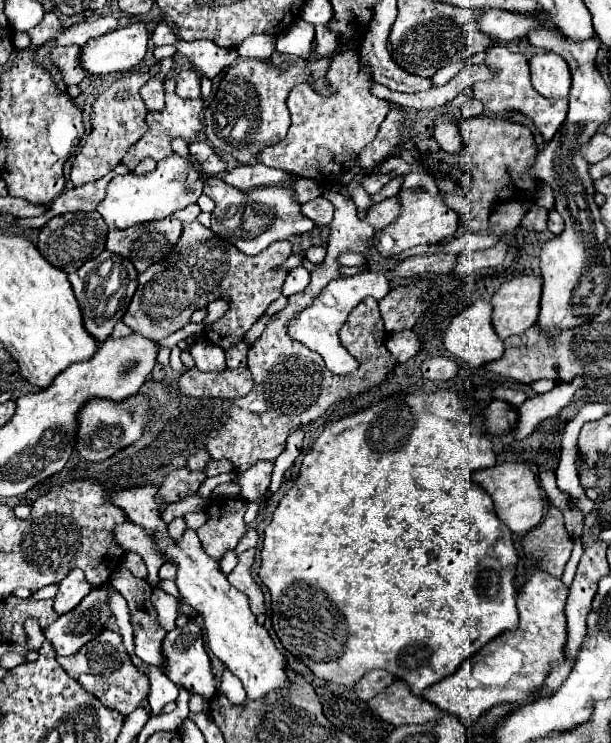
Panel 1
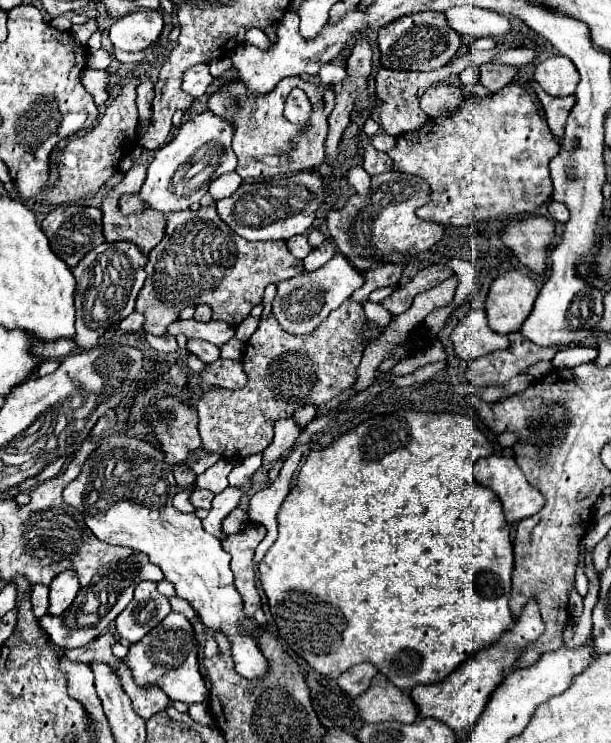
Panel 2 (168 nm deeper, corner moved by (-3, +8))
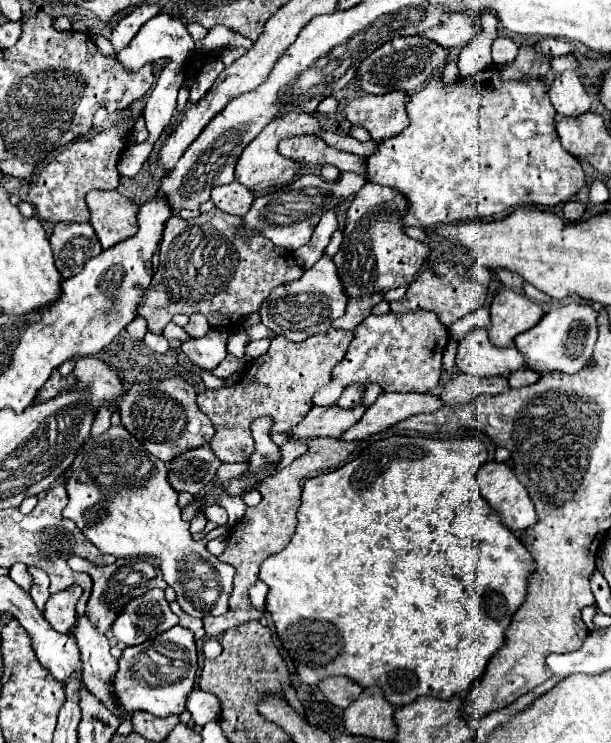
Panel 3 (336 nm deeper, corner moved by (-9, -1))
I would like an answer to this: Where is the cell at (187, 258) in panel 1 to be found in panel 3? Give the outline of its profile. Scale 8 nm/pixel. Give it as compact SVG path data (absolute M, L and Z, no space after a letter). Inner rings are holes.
M218 208L190 220L174 214L166 222L160 266L138 306L138 314L148 320L150 332L162 334L162 328L174 314L190 316L194 312L204 314L212 328L232 330L240 326L246 314L258 312L272 288L300 278L304 270L294 262L292 252L274 246L260 234L248 240L240 238L236 234L240 226L240 216L226 214ZM190 248L198 252L196 260L190 260Z

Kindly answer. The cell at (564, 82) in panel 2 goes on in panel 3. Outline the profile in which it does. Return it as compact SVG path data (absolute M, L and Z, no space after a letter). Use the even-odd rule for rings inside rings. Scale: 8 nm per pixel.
M574 72L560 74L548 90L550 102L560 116L580 116L590 112L590 96Z

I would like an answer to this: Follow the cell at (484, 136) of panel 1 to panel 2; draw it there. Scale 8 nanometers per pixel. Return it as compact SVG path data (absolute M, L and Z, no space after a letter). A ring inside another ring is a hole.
M510 83L490 99L464 99L460 109L448 117L428 119L422 129L400 135L388 155L394 159L396 171L420 175L432 187L432 201L418 209L418 217L452 227L478 227L496 219L534 213L548 201L552 195L548 163L558 153L558 147L546 121L540 119L532 97L520 85Z

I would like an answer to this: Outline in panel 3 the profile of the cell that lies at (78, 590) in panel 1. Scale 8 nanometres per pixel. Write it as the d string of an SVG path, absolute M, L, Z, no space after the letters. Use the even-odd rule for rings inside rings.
M70 586L64 592L58 592L54 596L48 598L46 602L46 610L44 610L44 618L54 626L54 630L66 634L70 632L70 628L76 624L76 602L82 596L80 586Z

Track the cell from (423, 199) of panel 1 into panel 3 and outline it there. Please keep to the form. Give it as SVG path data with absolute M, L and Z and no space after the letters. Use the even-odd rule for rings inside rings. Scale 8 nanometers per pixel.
M366 182L354 196L346 214L344 240L334 256L334 264L340 280L344 282L344 292L348 298L388 292L392 288L414 282L422 262L430 254L430 248L402 232L402 216L406 210L408 202L400 196L400 192L372 182Z

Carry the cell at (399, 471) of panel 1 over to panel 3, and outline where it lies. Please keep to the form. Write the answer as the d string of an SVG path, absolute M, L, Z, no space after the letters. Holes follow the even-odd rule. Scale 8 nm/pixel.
M390 436L386 440L378 440L378 442L372 442L356 460L344 464L342 468L334 470L334 472L328 472L328 474L320 474L316 478L308 478L302 486L302 504L298 508L298 526L296 526L296 532L290 540L290 544L278 552L278 554L272 554L268 556L262 566L260 566L260 572L258 572L258 578L270 588L268 590L268 596L266 596L266 610L272 614L272 620L274 620L274 626L276 626L276 634L282 642L282 646L288 650L294 666L296 666L296 674L298 678L304 682L304 684L318 684L320 680L324 678L330 678L330 676L346 676L350 680L354 680L356 684L360 684L362 688L368 688L368 686L378 686L382 688L384 692L384 698L394 706L394 708L400 708L400 706L406 706L410 702L414 702L418 696L432 696L432 698L440 698L440 700L448 700L456 694L462 694L466 692L472 682L476 678L480 678L490 662L490 658L496 654L496 650L500 650L502 642L504 642L504 632L506 628L510 626L510 620L514 616L514 612L520 608L520 604L524 602L526 594L528 594L528 578L536 572L536 562L532 558L532 554L522 546L522 542L500 522L500 516L490 508L490 504L482 498L482 494L478 492L478 484L476 484L476 472L478 468L486 462L488 458L488 452L484 448L484 444L480 442L480 438L472 436L472 438L452 438L452 440L436 440L436 438L424 438L424 436Z

